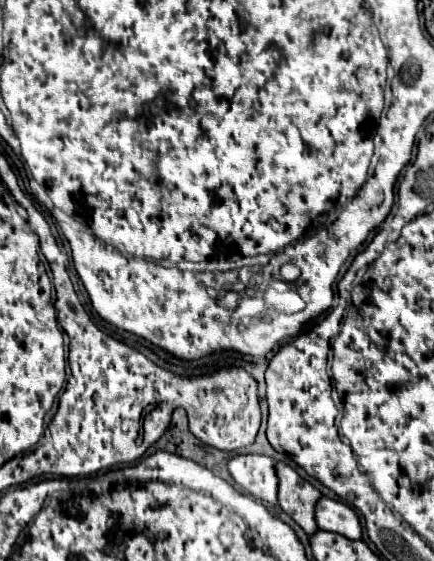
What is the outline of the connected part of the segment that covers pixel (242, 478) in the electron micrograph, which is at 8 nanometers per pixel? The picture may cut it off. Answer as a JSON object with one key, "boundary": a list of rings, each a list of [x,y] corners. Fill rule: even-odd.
{"boundary":[[[237,454],[227,462],[229,474],[233,476],[233,480],[247,490],[253,498],[259,498],[263,502],[275,504],[277,502],[277,476],[275,476],[275,468],[273,468],[275,460],[269,456],[259,456],[259,454]]]}

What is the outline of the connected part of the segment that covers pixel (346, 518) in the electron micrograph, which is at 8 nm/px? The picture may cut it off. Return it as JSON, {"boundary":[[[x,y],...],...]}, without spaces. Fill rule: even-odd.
{"boundary":[[[319,498],[315,506],[315,520],[321,530],[337,532],[349,540],[361,538],[361,526],[357,514],[343,502],[331,498]]]}

